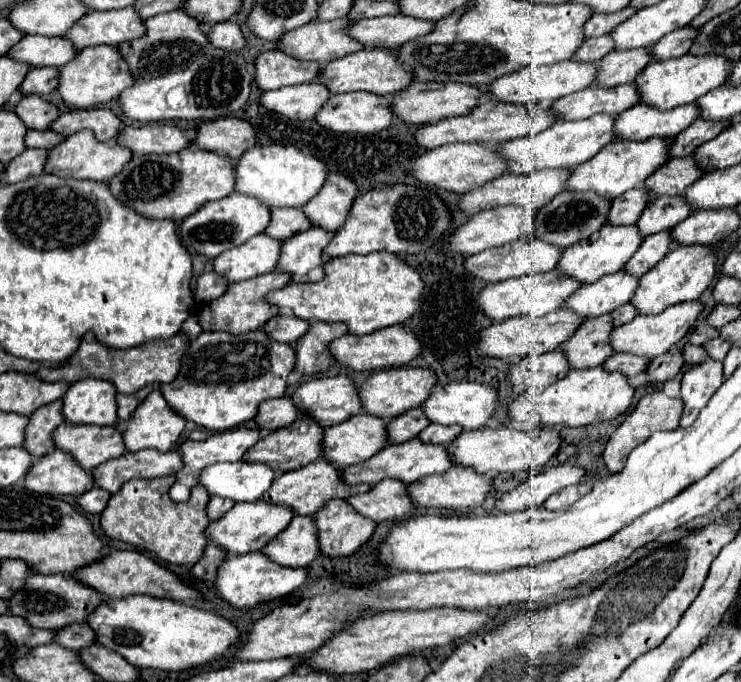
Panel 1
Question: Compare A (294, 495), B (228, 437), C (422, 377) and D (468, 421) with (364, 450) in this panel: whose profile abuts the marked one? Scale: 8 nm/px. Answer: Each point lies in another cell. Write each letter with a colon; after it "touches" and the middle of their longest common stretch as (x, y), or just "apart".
A: touches (331, 463)
B: apart
C: touches (374, 415)
D: apart

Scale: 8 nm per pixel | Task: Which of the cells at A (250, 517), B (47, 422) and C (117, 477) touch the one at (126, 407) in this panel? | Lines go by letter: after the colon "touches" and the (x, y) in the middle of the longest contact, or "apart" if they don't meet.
A: apart
B: apart
C: apart

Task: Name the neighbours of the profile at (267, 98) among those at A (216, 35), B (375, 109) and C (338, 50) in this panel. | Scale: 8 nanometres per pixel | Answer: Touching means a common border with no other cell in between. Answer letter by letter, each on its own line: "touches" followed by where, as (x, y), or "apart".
A: apart
B: touches (321, 106)
C: apart

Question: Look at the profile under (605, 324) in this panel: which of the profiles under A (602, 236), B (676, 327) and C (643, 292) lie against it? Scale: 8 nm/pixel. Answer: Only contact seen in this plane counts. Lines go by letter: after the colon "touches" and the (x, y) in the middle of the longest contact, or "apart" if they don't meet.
A: apart
B: touches (609, 342)
C: apart

